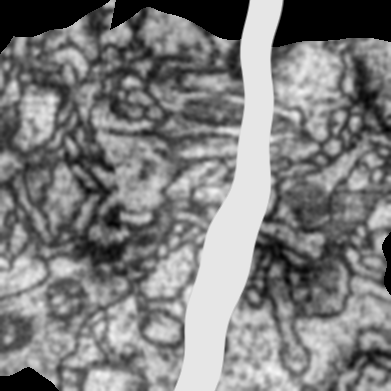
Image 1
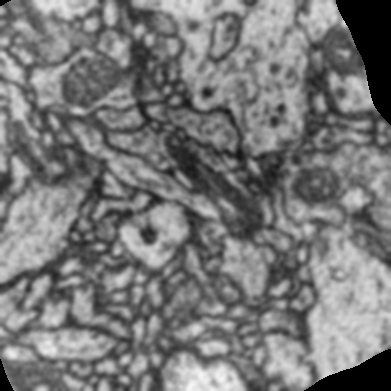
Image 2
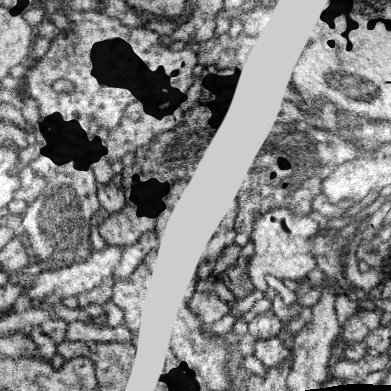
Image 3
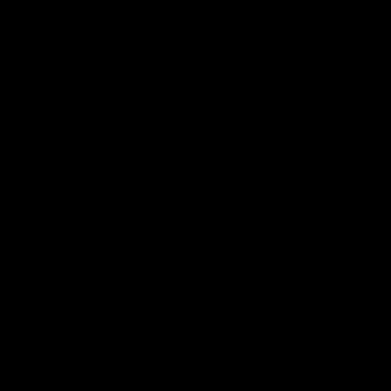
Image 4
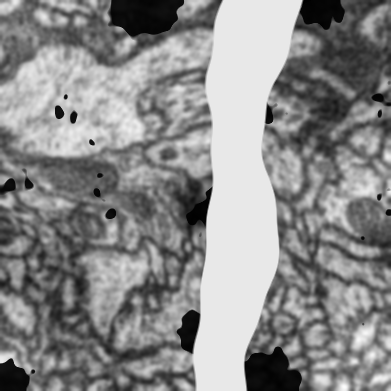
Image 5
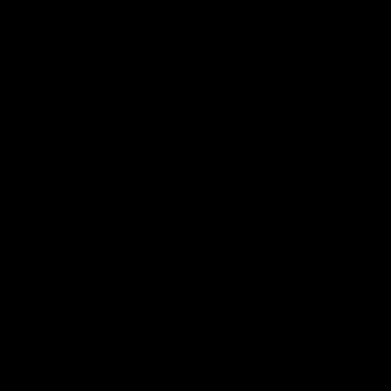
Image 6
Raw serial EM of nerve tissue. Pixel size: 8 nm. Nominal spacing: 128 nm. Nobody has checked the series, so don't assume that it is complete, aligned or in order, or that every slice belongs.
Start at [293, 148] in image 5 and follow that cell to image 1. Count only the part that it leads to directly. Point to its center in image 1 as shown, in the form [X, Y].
[170, 273]

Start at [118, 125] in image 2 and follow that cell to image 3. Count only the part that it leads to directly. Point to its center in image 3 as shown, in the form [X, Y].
[110, 198]

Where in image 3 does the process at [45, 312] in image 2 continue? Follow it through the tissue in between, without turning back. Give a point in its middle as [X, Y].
[270, 352]

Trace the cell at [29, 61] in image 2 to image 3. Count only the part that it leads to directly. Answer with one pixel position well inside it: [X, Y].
[2, 299]

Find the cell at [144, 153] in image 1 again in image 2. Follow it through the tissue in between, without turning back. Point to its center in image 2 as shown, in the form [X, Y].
[157, 236]

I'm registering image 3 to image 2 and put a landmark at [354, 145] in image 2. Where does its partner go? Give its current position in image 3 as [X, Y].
[225, 9]

